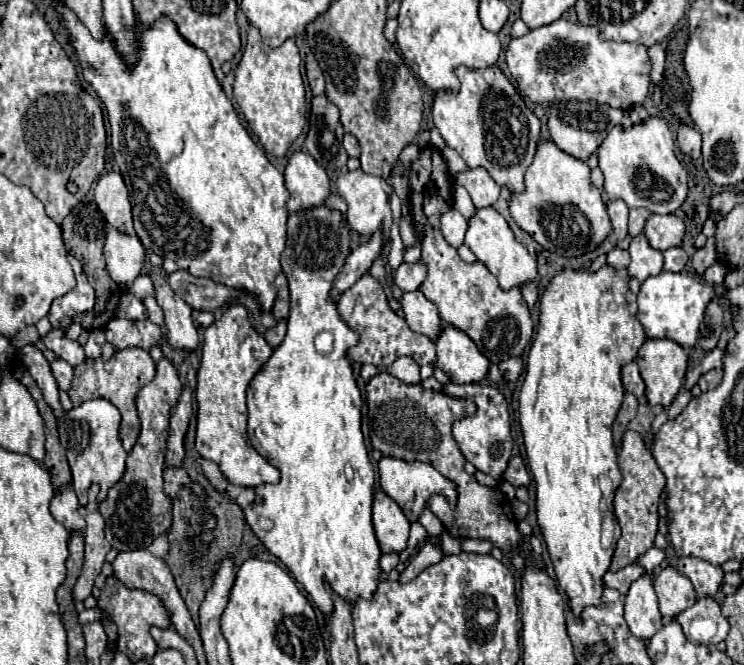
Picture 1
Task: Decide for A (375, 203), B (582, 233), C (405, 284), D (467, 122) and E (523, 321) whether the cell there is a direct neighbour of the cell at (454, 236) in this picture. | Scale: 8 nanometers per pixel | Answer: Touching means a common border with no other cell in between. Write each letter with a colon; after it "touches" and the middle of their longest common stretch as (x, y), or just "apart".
A: apart
B: apart
C: apart
D: apart
E: touches (440, 229)

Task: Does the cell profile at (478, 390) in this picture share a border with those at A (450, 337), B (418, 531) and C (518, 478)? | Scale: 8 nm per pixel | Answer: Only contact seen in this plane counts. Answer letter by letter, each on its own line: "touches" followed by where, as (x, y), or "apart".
A: touches (466, 383)
B: apart
C: touches (507, 466)

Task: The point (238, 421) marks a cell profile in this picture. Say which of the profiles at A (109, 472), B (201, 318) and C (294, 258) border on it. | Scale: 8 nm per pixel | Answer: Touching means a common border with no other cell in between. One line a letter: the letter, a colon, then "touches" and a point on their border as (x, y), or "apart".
A: apart
B: touches (210, 323)
C: touches (246, 429)

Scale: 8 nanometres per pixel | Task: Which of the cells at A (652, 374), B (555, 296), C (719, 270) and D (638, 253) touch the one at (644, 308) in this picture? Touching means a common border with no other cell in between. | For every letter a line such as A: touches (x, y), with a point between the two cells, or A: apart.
A: touches (670, 339)
B: touches (638, 319)
C: touches (708, 282)
D: touches (651, 275)

